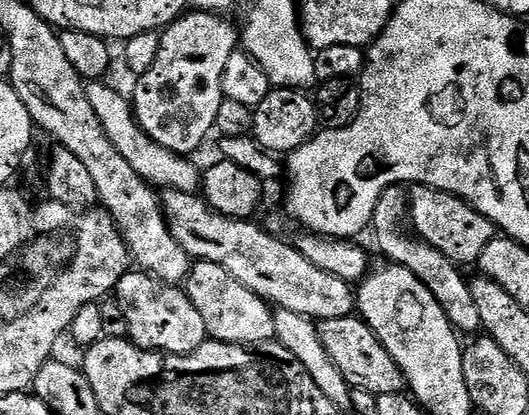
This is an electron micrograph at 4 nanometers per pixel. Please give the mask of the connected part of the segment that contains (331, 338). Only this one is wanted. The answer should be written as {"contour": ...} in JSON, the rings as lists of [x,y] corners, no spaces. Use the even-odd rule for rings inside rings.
{"contour":[[[359,316],[321,320],[317,329],[327,354],[334,360],[335,366],[351,388],[362,389],[375,397],[403,394],[407,390],[408,384],[403,371]]]}

